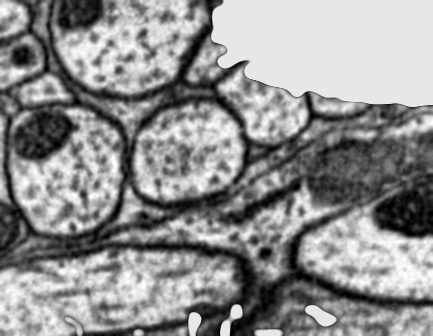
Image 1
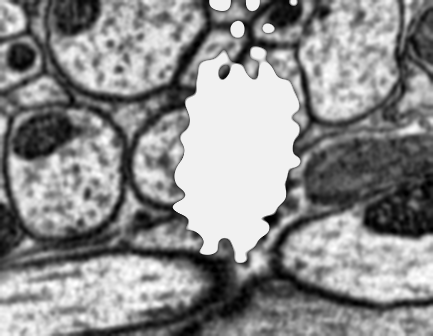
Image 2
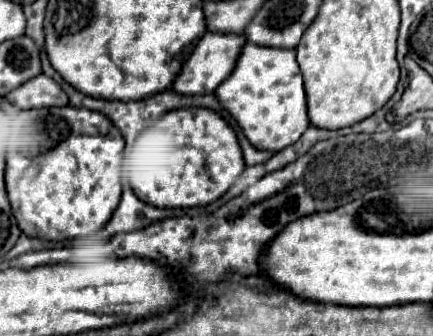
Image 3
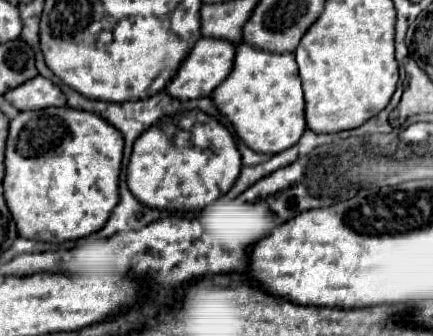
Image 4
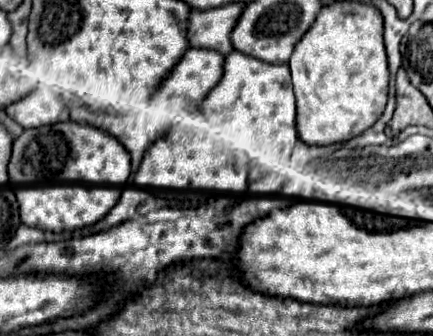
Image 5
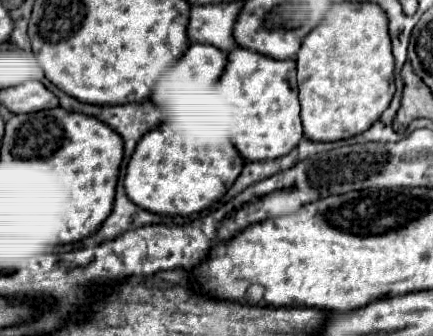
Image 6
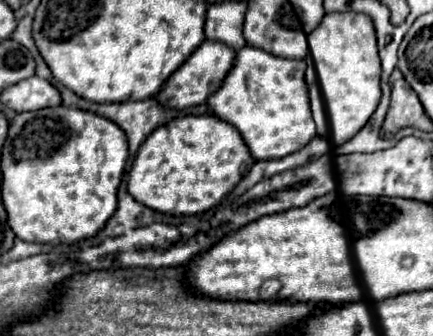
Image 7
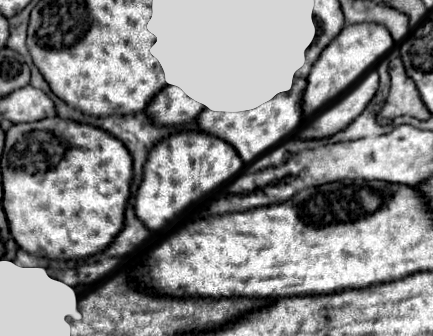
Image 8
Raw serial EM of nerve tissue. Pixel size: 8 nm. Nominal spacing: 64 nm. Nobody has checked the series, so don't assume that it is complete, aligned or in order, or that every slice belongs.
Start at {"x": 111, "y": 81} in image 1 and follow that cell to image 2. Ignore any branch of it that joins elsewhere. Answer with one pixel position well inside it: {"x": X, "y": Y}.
{"x": 111, "y": 33}

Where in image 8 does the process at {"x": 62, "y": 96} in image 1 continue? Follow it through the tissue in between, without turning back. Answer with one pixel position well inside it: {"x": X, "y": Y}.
{"x": 25, "y": 106}

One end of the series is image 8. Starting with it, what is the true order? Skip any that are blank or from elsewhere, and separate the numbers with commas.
8, 7, 6, 5, 4, 3, 2, 1

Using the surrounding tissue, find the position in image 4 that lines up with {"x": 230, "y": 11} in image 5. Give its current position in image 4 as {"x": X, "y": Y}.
{"x": 237, "y": 5}

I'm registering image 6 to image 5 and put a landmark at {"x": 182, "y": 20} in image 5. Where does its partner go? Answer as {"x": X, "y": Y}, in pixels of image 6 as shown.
{"x": 189, "y": 14}

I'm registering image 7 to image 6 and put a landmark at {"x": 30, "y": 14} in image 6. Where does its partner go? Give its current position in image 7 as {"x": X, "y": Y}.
{"x": 39, "y": 11}

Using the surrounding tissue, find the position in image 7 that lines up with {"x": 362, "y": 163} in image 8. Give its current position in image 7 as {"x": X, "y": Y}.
{"x": 358, "y": 181}

